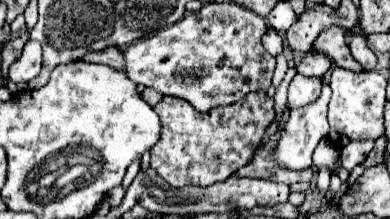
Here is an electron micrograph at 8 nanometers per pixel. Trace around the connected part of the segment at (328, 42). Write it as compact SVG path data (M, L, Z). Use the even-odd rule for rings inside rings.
M330 26L330 28L322 30L312 46L314 46L314 50L330 56L336 62L336 66L362 72L360 64L352 58L350 48L346 46L346 30L342 26Z

